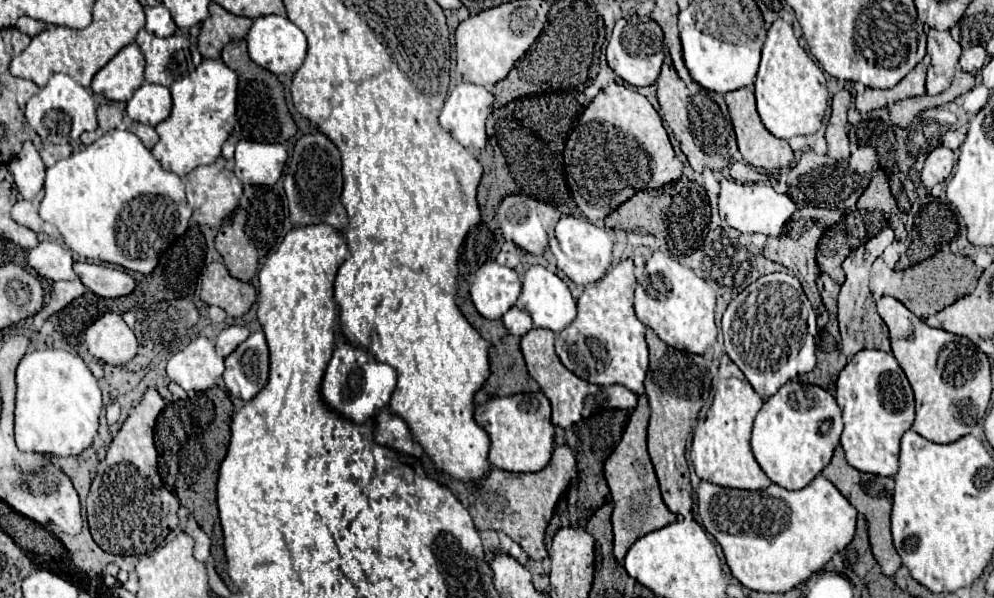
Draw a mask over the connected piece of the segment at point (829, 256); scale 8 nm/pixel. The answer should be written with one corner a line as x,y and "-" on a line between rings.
844,215
836,225
832,225
820,239
818,243
818,253
816,261
818,267
828,273
838,285
844,283
844,271
842,271
842,261
848,257
852,249
860,245
858,239
858,229
852,221
850,215

